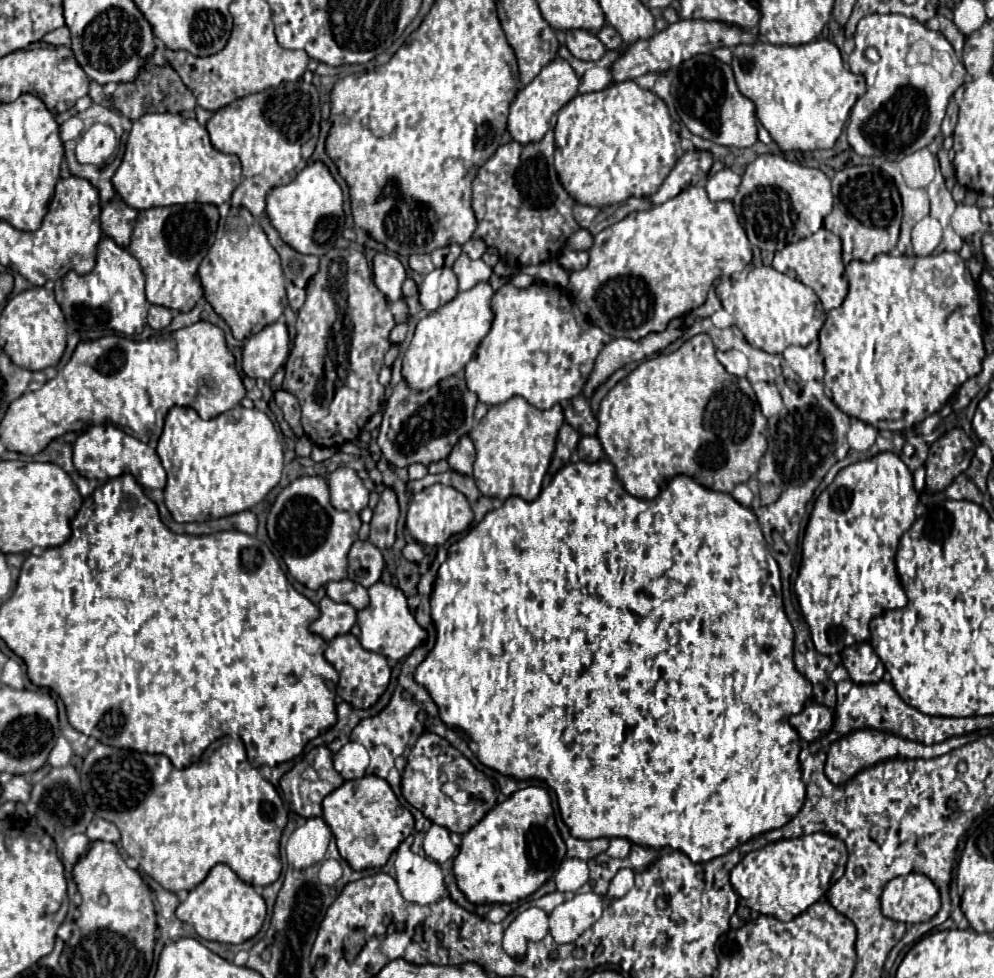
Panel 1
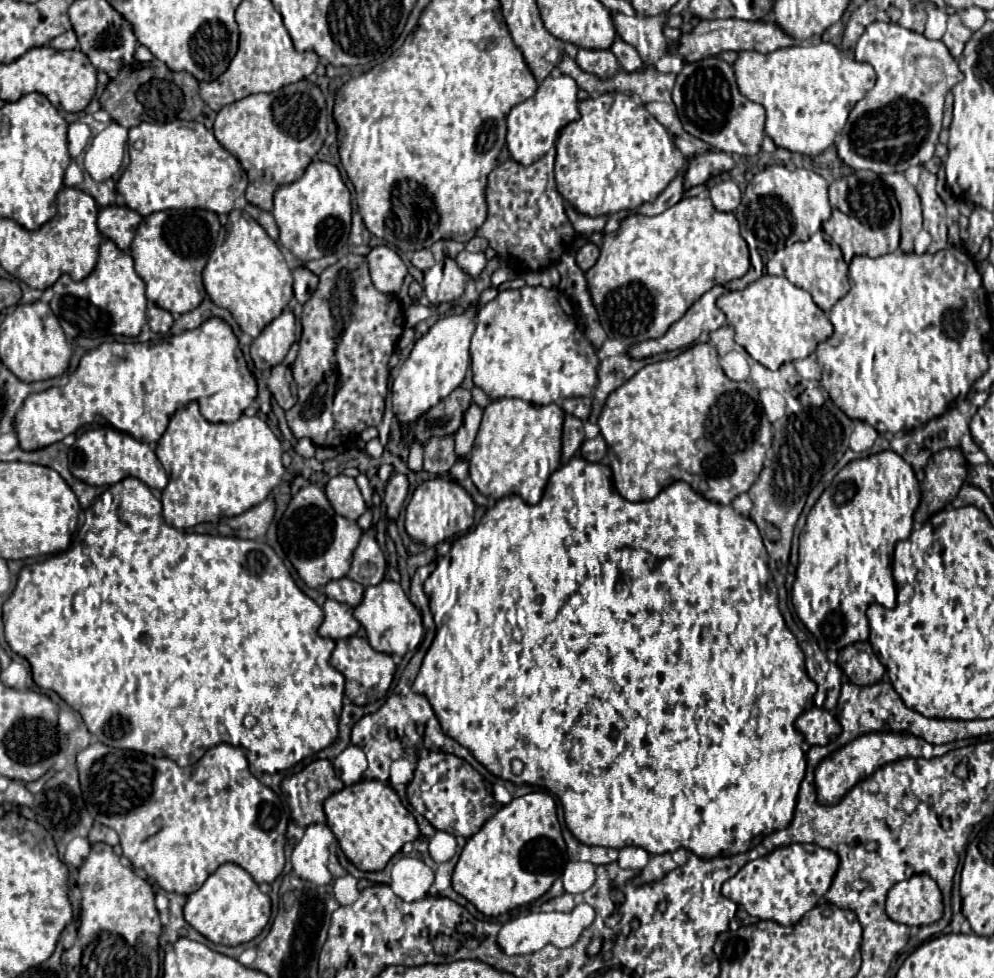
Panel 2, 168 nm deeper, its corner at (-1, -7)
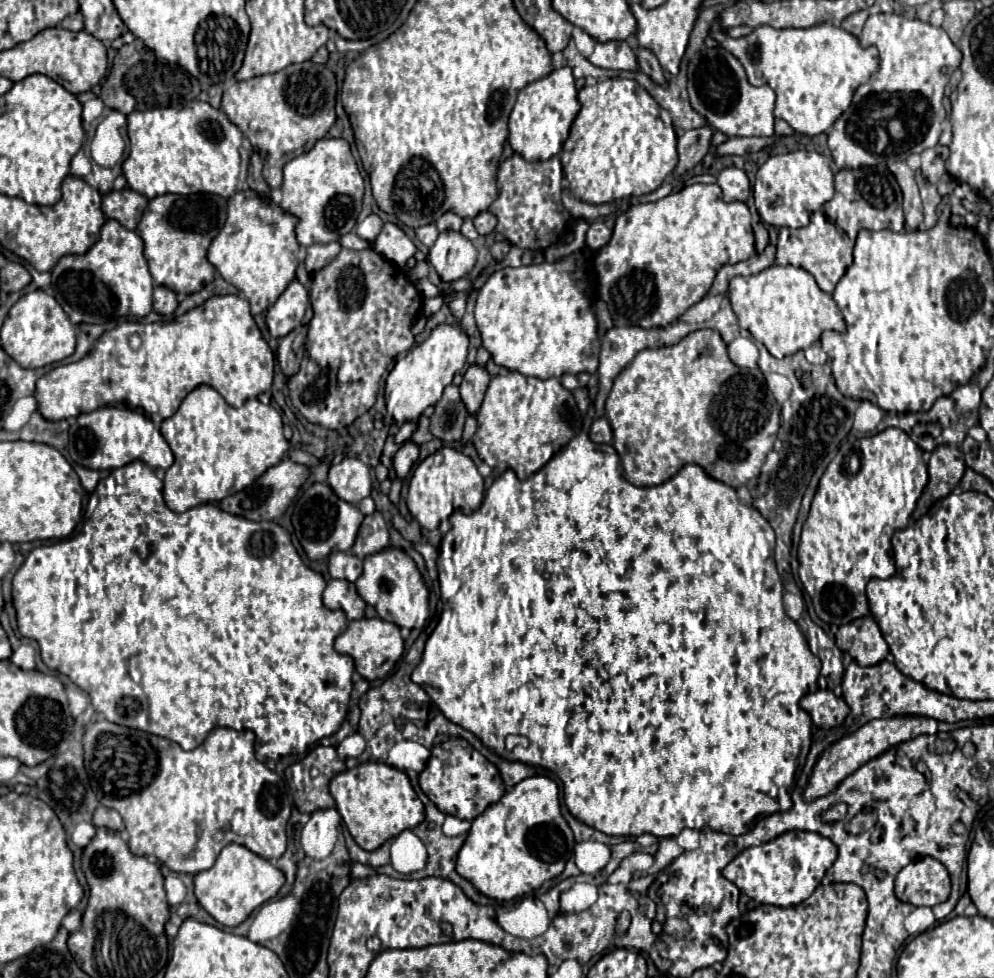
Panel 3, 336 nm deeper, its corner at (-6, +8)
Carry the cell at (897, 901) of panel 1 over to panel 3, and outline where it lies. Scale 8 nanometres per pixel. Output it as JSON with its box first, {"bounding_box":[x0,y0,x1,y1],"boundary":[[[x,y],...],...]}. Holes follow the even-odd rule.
{"bounding_box":[896,857,950,907],"boundary":[[[922,857],[896,875],[896,897],[916,907],[934,907],[950,895],[950,875],[934,857]]]}

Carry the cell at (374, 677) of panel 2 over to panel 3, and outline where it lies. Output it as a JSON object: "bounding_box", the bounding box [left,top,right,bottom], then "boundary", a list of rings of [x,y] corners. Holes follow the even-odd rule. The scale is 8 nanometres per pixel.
{"bounding_box":[336,617,404,681],"boundary":[[[380,617],[358,619],[358,621],[350,621],[346,631],[336,639],[336,651],[350,655],[356,663],[358,673],[368,681],[374,681],[388,675],[394,669],[396,661],[404,653],[404,639],[400,637],[400,627],[392,625],[390,621],[384,621]]]}

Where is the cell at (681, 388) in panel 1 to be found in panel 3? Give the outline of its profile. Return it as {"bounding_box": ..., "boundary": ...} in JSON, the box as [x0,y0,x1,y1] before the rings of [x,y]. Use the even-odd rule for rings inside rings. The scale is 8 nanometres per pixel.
{"bounding_box":[606,329,780,487],"boundary":[[[700,329],[672,347],[644,349],[616,377],[606,399],[606,415],[614,433],[614,449],[620,455],[624,477],[638,487],[652,487],[672,479],[684,465],[700,465],[710,477],[740,487],[760,475],[766,455],[772,451],[780,405],[766,387],[760,369],[742,369],[728,359],[726,343],[714,329]]]}

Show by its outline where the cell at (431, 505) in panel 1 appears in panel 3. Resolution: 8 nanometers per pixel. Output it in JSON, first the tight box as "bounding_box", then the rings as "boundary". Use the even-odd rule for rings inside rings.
{"bounding_box":[406,447,484,529],"boundary":[[[442,447],[436,453],[428,455],[412,473],[406,505],[412,513],[412,517],[424,527],[424,529],[436,529],[442,519],[448,519],[454,509],[462,509],[464,513],[472,513],[480,507],[484,499],[484,477],[478,473],[474,461],[452,449]]]}

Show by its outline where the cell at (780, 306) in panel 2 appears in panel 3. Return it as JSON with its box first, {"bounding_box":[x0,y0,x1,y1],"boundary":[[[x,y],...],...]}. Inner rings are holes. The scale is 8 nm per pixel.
{"bounding_box":[728,265,846,359],"boundary":[[[772,265],[752,277],[734,277],[730,281],[728,295],[740,327],[750,331],[752,337],[776,359],[808,349],[826,329],[838,333],[846,331],[846,321],[834,299],[816,285],[814,277],[806,269],[800,267]]]}

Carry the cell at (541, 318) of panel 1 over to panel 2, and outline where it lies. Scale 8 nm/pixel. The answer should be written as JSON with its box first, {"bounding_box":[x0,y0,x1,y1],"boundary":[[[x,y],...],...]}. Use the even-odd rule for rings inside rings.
{"bounding_box":[471,286,601,404],"boundary":[[[523,286],[519,290],[503,290],[495,300],[479,308],[477,330],[471,338],[471,370],[473,384],[491,400],[521,398],[531,404],[563,402],[571,396],[593,396],[597,384],[597,368],[601,364],[595,346],[577,328],[573,304],[557,288]]]}

